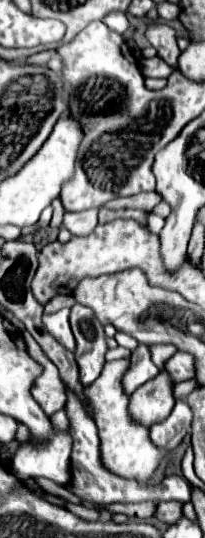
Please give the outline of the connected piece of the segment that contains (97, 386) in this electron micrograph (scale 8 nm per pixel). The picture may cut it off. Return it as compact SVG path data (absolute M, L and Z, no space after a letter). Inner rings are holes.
M113 360L107 362L101 376L87 388L83 388L83 396L87 398L87 406L91 410L93 422L97 424L99 436L101 436L101 464L127 480L137 480L137 482L147 482L153 472L157 470L159 462L163 460L165 452L159 450L151 440L149 440L149 430L145 426L135 424L129 414L127 414L127 402L129 396L121 388L121 378L129 368L129 360Z

